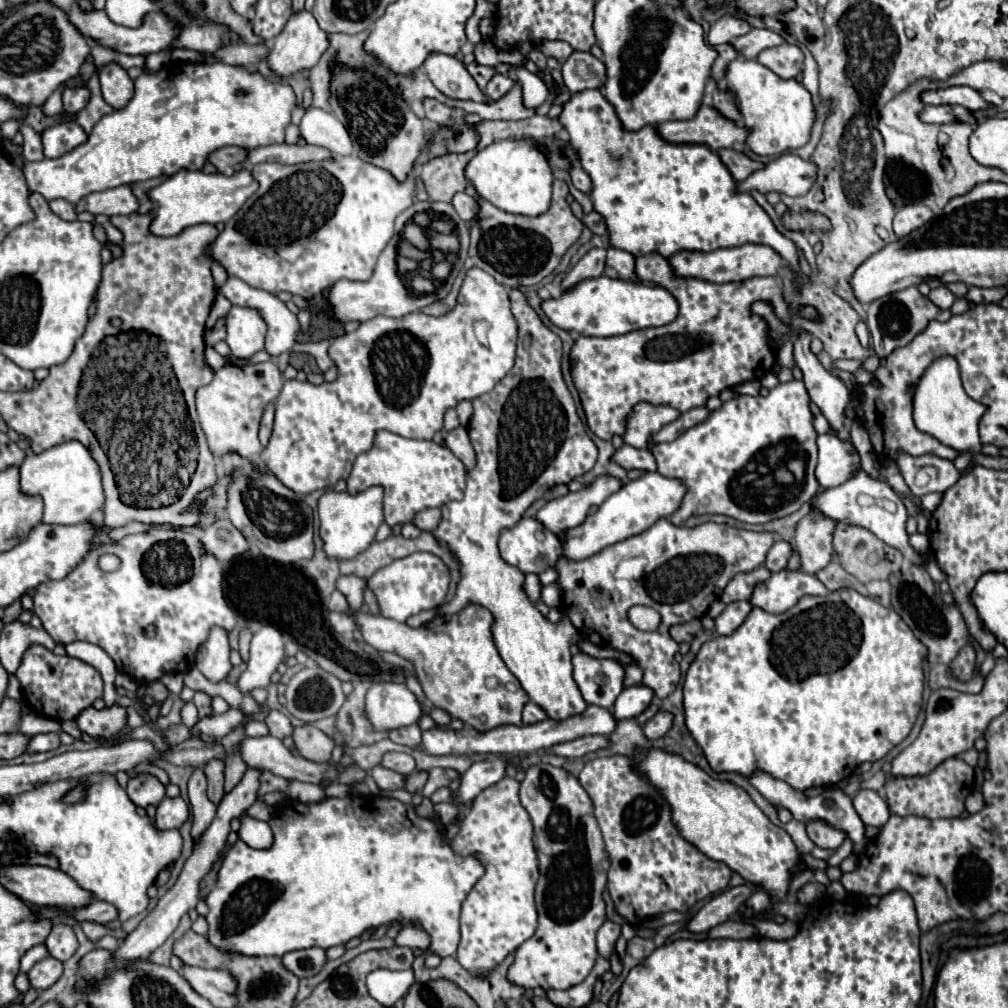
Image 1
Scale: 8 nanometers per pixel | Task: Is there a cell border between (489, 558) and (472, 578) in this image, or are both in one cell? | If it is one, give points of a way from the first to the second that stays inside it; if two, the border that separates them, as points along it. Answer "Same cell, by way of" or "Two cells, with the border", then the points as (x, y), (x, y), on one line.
Same cell, by way of (476, 565)

